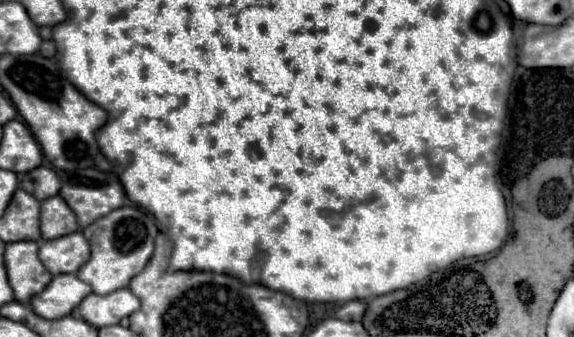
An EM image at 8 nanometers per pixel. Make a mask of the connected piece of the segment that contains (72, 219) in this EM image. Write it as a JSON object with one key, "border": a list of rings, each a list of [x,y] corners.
{"border":[[[59,195],[49,197],[47,201],[41,203],[41,239],[43,241],[69,235],[73,231],[79,231],[77,217]]]}

